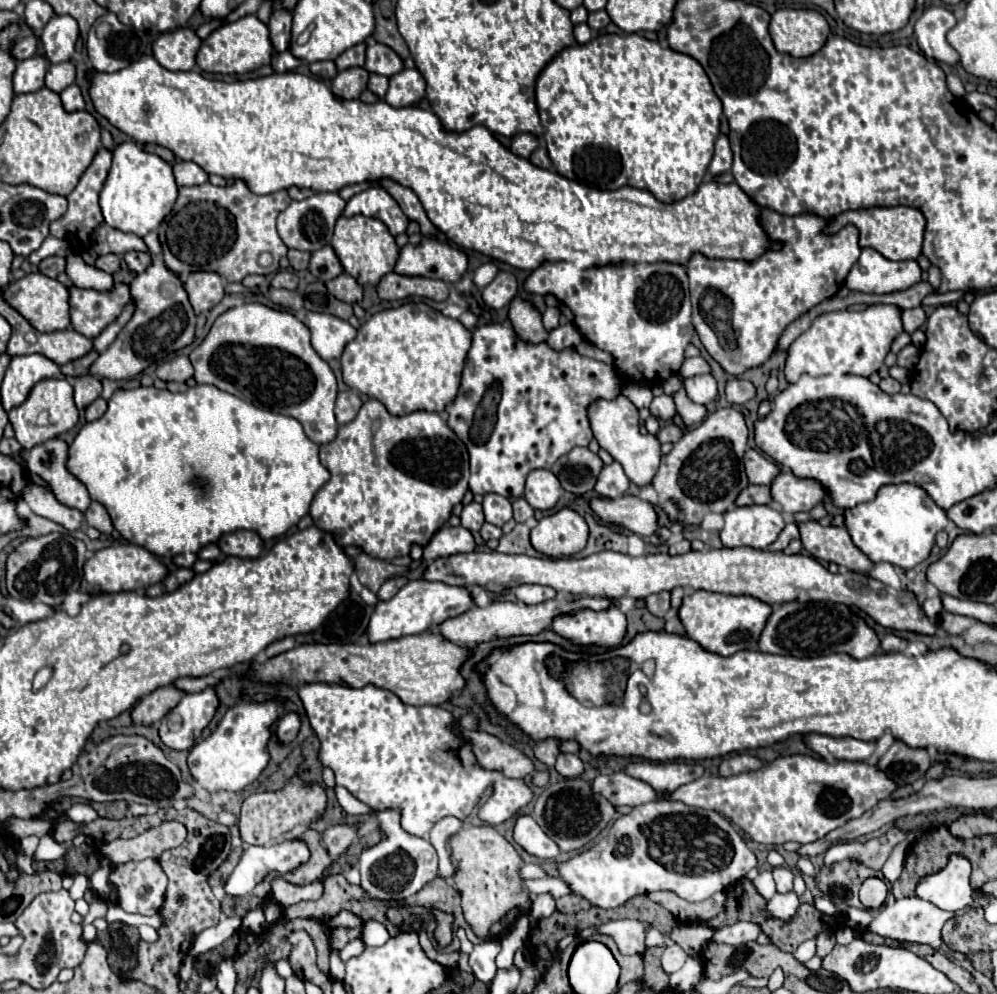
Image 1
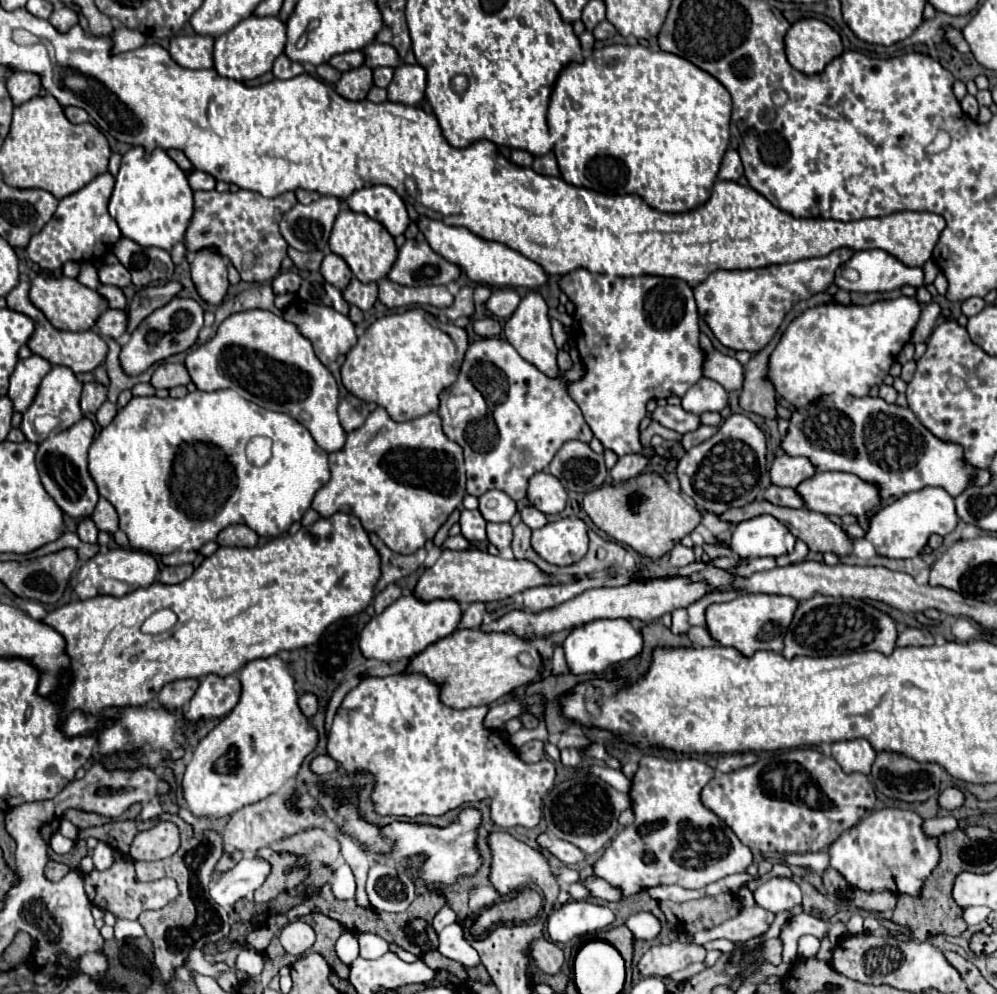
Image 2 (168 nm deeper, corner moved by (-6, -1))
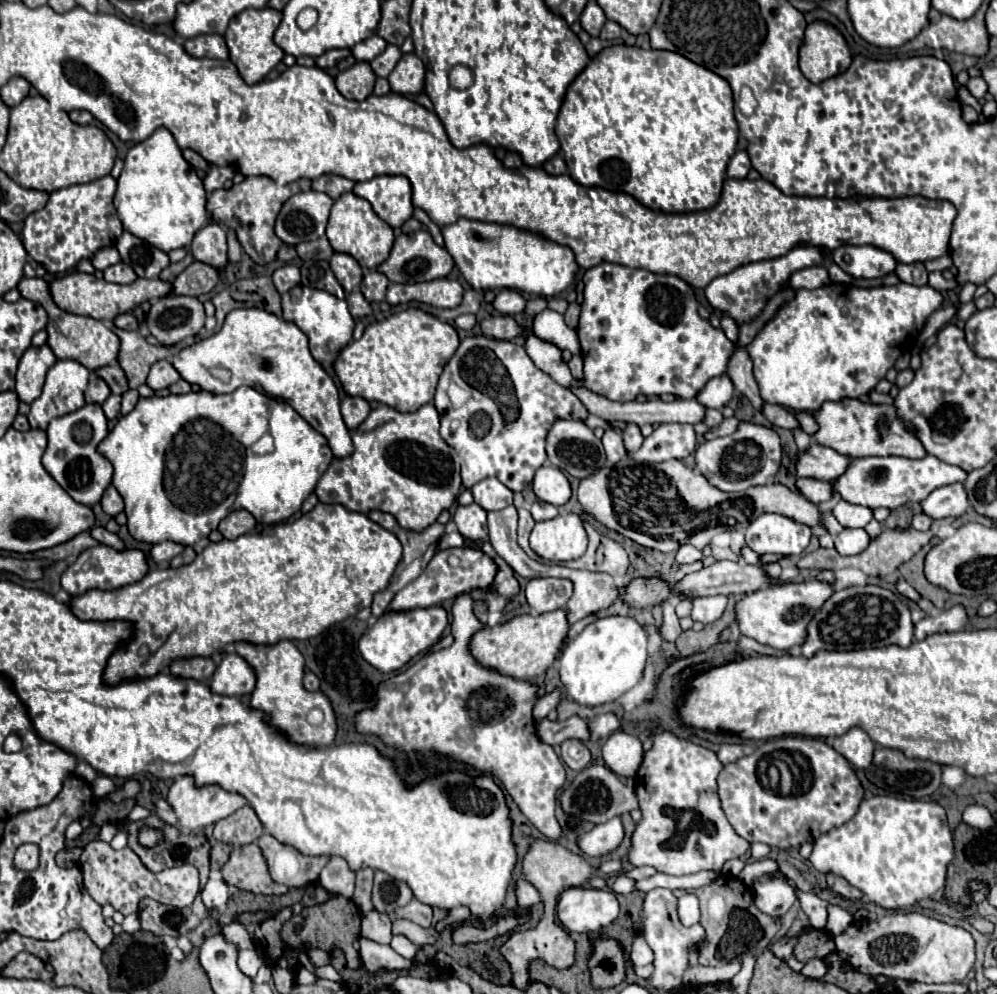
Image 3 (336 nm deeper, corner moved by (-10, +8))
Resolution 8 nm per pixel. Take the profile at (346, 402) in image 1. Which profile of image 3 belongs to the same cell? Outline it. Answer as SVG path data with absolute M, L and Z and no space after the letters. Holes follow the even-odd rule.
M347 396L343 402L341 402L341 416L345 420L345 426L349 430L355 430L369 414L369 404L367 400L363 398L353 398L353 396Z

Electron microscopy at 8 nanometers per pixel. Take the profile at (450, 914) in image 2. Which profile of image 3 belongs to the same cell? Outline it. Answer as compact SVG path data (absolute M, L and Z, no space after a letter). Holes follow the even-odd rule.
M411 900L407 906L395 910L395 914L391 914L391 918L407 918L423 928L431 926L431 918L433 918L433 910L427 904L421 904L419 900Z

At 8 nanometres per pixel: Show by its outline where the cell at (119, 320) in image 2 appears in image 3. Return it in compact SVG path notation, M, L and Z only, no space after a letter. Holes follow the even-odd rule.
M121 314L115 318L115 326L123 330L139 330L139 320L133 314Z

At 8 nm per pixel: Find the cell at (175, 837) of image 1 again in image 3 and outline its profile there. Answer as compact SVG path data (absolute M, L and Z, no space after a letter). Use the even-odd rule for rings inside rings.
M145 828L145 830L139 832L139 842L141 842L143 846L155 846L159 840L161 840L161 832L157 832L157 830Z

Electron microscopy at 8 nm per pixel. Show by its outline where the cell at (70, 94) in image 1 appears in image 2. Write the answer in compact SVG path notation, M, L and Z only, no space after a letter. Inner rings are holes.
M65 107L65 115L67 115L67 119L71 123L87 123L87 121L91 121L87 111L83 111L81 107Z

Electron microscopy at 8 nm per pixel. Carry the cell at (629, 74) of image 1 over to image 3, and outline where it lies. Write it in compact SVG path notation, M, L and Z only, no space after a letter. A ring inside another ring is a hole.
M637 46L605 48L601 54L597 54L587 64L587 68L573 80L573 84L567 90L565 102L563 102L561 112L557 116L555 132L557 132L557 138L561 142L561 152L563 152L563 158L567 162L569 176L575 178L575 182L579 182L581 186L587 186L587 188L605 188L611 192L625 192L625 194L633 196L639 204L643 204L651 210L671 212L671 214L699 212L699 210L713 208L719 202L725 172L727 172L727 162L731 160L731 154L735 154L737 138L739 138L737 120L733 116L733 94L731 94L731 86L727 80L723 80L721 76L713 74L711 70L687 60L681 54L667 52L667 50L641 50Z

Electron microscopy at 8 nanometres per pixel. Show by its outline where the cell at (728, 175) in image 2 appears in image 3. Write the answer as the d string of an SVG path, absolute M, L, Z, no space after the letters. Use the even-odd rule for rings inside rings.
M737 152L737 154L731 158L729 166L727 166L727 176L741 180L741 178L747 176L749 170L751 170L751 162L749 162L747 152Z

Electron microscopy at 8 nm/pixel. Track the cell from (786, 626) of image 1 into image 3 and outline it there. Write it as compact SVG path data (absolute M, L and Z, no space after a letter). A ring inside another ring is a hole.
M853 586L837 590L815 614L809 624L807 642L801 646L801 654L811 658L819 650L861 650L861 648L883 648L883 646L909 646L913 642L911 612L903 598L881 586Z

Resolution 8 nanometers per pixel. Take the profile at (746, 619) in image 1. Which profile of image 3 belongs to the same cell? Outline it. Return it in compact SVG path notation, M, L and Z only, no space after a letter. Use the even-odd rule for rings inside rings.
M819 580L763 588L743 596L743 600L737 602L735 608L737 624L745 636L755 638L757 642L773 646L777 650L801 646L807 640L807 626L811 618L815 616L815 612L823 608L823 602L827 602L831 594L833 594L833 586L829 582L819 582Z

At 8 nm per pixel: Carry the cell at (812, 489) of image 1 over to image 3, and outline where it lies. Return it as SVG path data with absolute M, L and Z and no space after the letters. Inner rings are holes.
M927 454L921 460L901 458L901 456L869 456L869 458L855 458L847 472L833 482L835 494L839 494L843 500L851 504L861 504L869 508L897 508L907 502L921 502L927 498L935 488L953 484L953 482L965 482L967 474L959 470L957 466L949 466L945 462L939 462L935 456Z

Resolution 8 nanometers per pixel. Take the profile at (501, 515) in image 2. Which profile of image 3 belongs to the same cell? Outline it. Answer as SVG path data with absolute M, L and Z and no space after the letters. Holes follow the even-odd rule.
M485 478L481 482L477 482L471 488L471 494L475 498L475 502L483 508L483 510L503 510L505 506L509 506L513 502L513 492L503 486L497 478Z

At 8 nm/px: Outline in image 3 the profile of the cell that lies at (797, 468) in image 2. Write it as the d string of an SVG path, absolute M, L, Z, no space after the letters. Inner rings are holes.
M811 444L807 452L799 454L797 476L809 476L833 482L835 478L839 478L839 474L843 474L843 470L847 470L851 462L853 462L851 456L843 456L833 448L821 444Z

